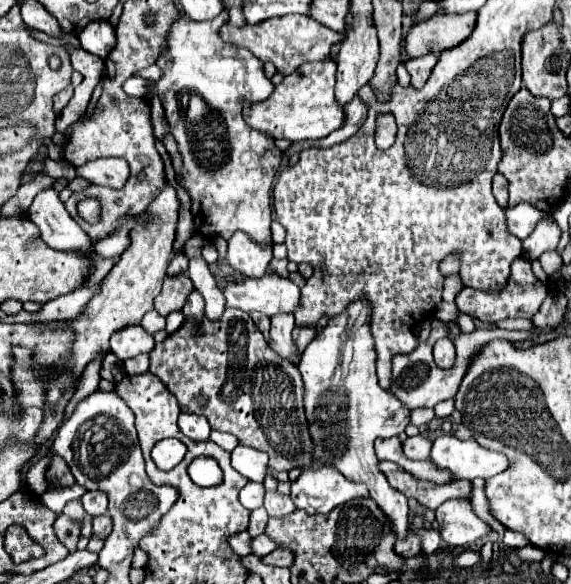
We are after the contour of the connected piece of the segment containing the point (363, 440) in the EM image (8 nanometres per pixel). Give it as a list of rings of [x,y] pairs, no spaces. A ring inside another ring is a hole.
[[[362,299],[358,303],[350,303],[342,315],[328,321],[326,329],[304,349],[298,369],[304,381],[304,405],[310,437],[314,443],[312,459],[316,467],[330,465],[336,467],[346,479],[366,483],[370,497],[376,499],[382,511],[386,511],[394,523],[398,539],[402,539],[408,531],[408,503],[400,491],[390,487],[386,475],[380,471],[380,461],[374,453],[374,441],[402,433],[408,425],[410,411],[406,411],[406,407],[402,407],[402,403],[398,403],[392,393],[378,385],[374,359],[370,303]],[[336,433],[346,435],[344,451],[334,451],[328,447],[330,435]]]

